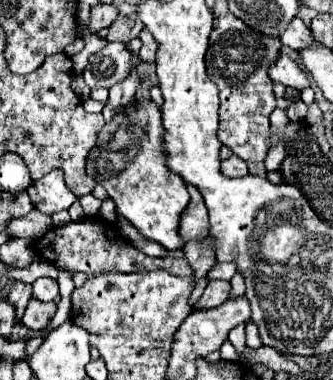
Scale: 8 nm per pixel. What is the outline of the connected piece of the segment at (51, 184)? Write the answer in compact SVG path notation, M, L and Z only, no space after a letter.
M53 170L51 174L45 174L45 178L31 182L27 192L29 192L33 206L39 212L49 214L49 216L59 210L67 210L77 200L75 194L67 190L61 170Z

